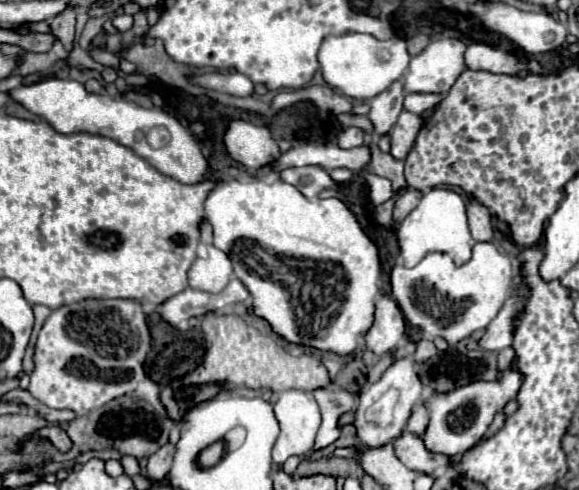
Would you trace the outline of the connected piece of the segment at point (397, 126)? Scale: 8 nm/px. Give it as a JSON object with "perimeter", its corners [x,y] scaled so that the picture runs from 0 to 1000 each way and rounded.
{"perimeter":[[[694,227],[687,239],[687,251],[680,251],[677,267],[674,267],[674,284],[677,284],[677,304],[674,316],[680,324],[701,324],[701,316],[708,312],[708,300],[715,300],[715,284],[722,280],[722,267],[729,263],[729,239]]]}

